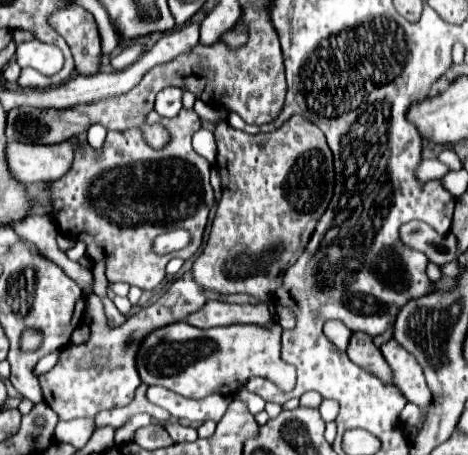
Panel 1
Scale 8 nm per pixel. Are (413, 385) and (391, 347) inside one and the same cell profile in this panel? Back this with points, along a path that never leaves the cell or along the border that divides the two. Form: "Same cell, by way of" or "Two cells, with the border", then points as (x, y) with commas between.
Same cell, by way of (392, 361)

